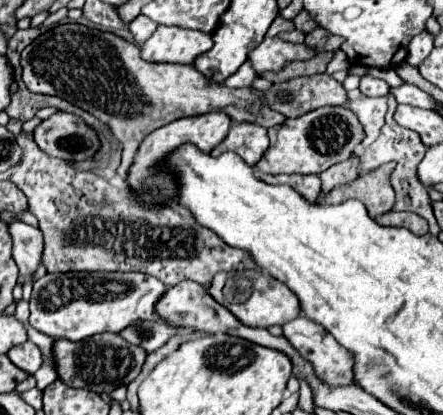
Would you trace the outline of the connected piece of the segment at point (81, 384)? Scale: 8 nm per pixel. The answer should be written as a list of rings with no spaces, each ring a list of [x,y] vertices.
[[[95,334],[85,342],[69,342],[69,340],[55,340],[53,348],[57,360],[59,378],[71,388],[87,388],[97,394],[109,394],[119,386],[127,386],[133,382],[141,366],[145,362],[147,352],[141,346],[135,346],[121,338],[121,334]]]

